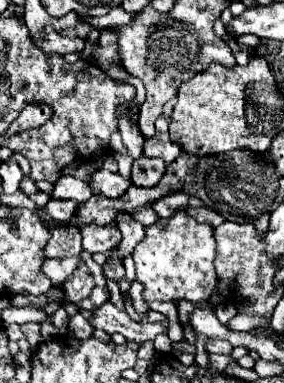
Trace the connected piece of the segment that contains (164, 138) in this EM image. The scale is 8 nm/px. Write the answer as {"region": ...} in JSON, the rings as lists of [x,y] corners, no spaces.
{"region":[[[160,116],[156,120],[156,134],[152,138],[144,140],[144,156],[156,156],[162,158],[166,164],[174,162],[180,156],[180,148],[178,144],[174,144],[170,140],[170,132],[168,132],[168,124],[170,118]]]}

